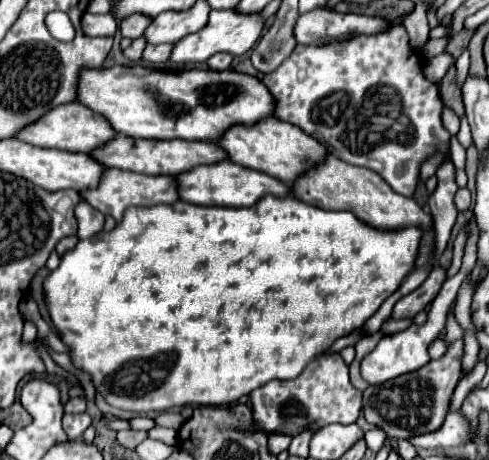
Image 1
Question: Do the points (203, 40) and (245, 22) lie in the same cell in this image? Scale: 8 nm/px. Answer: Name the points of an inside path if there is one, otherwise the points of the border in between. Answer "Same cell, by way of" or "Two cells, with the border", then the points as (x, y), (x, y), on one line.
Same cell, by way of (233, 34), (245, 24)

